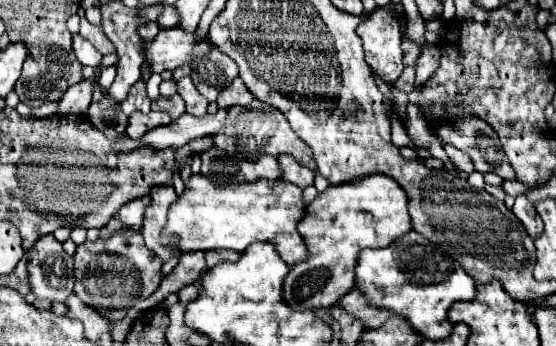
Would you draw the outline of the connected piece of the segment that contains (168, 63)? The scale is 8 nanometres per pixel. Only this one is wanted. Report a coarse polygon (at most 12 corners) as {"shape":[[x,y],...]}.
{"shape":[[178,26],[142,42],[152,74],[174,70],[210,50]]}

